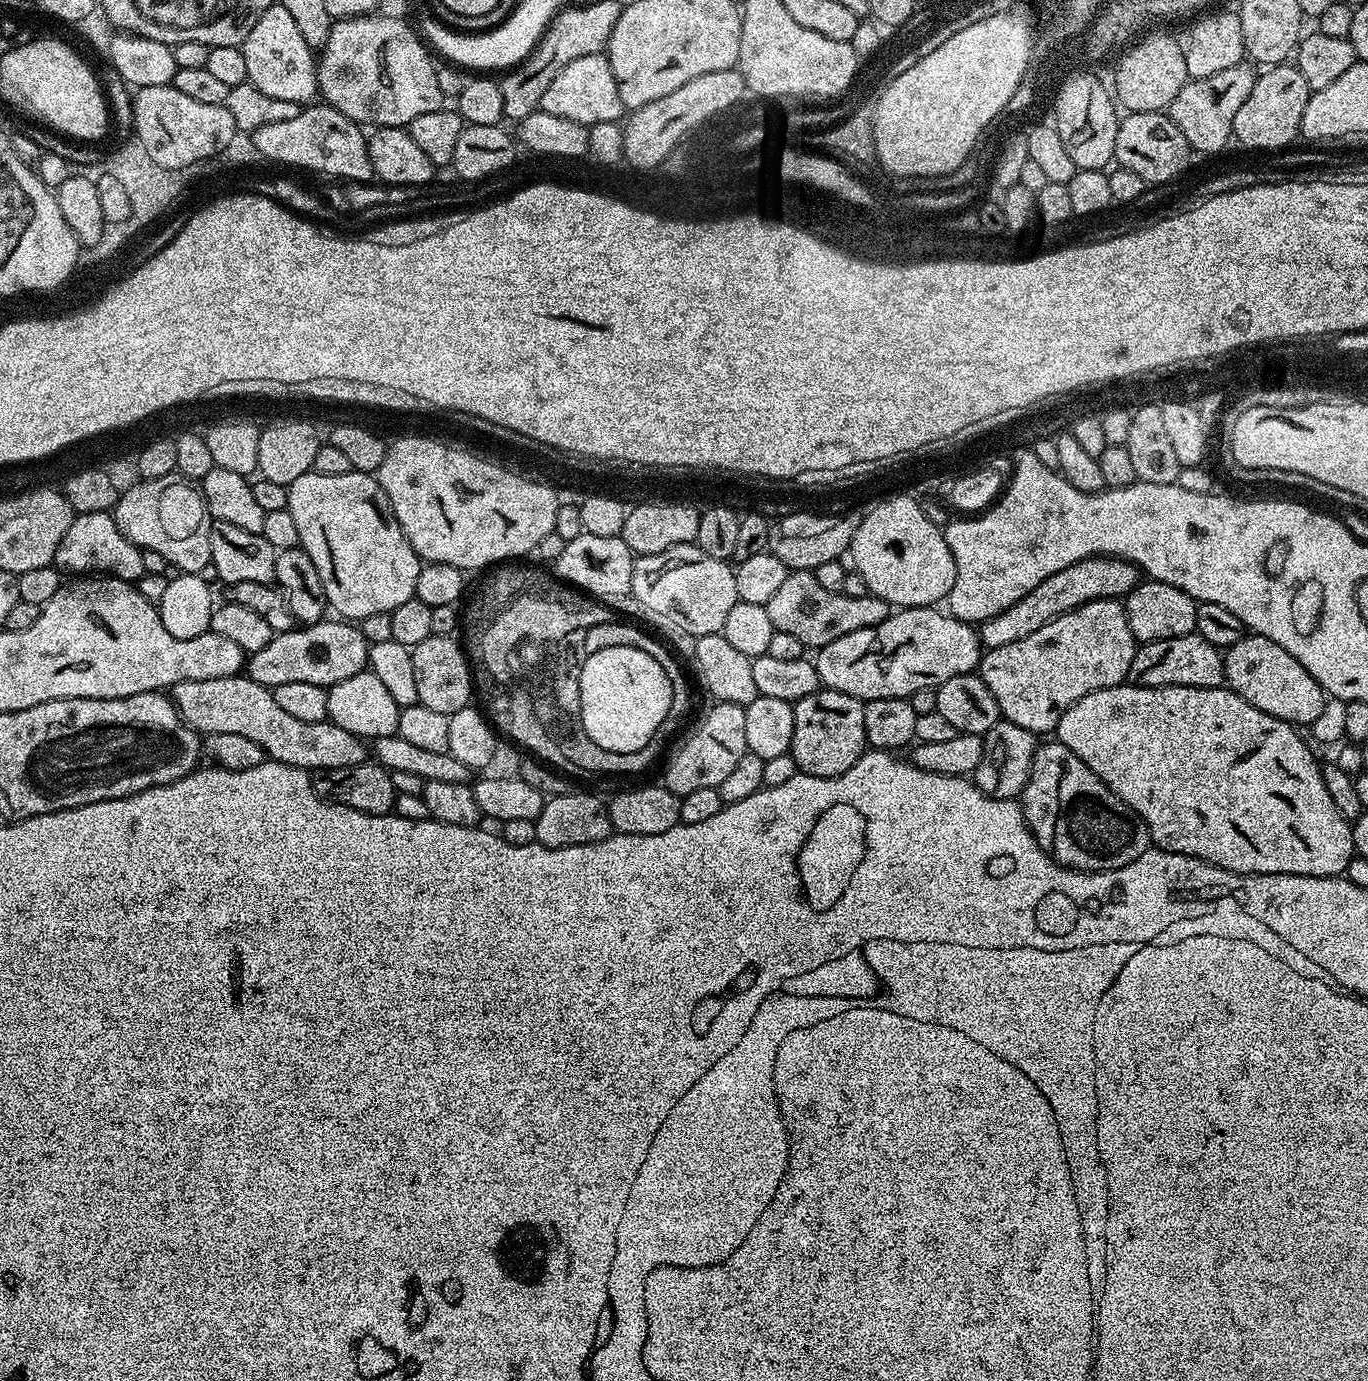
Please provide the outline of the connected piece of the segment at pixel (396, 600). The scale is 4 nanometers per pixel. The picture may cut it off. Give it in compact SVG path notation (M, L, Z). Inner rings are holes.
M349 470L342 474L318 474L317 472L310 471L306 474L302 474L302 478L294 478L294 482L287 485L288 489L288 506L287 512L290 514L290 518L294 520L294 526L298 532L298 538L300 539L299 547L304 549L304 553L310 558L310 562L314 562L314 570L318 574L320 579L320 585L324 587L323 599L326 601L327 607L332 608L337 617L343 618L348 622L359 622L372 614L382 614L393 612L398 606L402 606L402 602L413 599L416 594L416 582L418 580L418 574L422 567L422 561L417 556L416 551L408 544L408 540L405 539L401 530L397 525L389 519L387 515L384 516L380 513L378 505L372 501L372 488L374 492L374 480L369 473L357 472L355 470Z

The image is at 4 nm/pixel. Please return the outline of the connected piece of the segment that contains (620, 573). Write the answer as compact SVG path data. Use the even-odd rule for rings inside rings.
M581 532L567 541L554 561L554 572L565 584L580 589L593 598L604 596L625 596L631 593L630 578L632 577L632 561L634 553L628 549L620 536L598 538L598 534Z

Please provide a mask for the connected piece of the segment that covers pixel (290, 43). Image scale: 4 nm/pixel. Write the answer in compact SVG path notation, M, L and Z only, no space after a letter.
M273 2L258 18L258 22L254 22L250 34L246 34L242 51L246 58L247 83L262 90L262 94L270 94L270 98L283 98L286 102L298 105L311 101L311 96L317 95L313 49L308 47L294 18L286 14L279 2Z

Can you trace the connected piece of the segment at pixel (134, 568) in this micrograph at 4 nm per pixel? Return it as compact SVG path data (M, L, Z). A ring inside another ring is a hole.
M106 511L82 513L73 519L66 534L62 534L62 542L58 542L54 564L64 574L103 574L108 578L136 582L145 575L144 559L145 553L118 530L115 515Z

